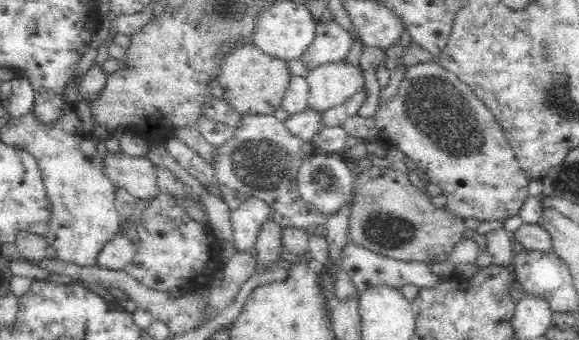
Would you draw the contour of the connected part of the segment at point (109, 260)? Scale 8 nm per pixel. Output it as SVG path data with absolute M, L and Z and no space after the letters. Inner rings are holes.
M123 232L109 239L97 252L95 264L101 269L120 270L135 255L138 246L126 239Z

